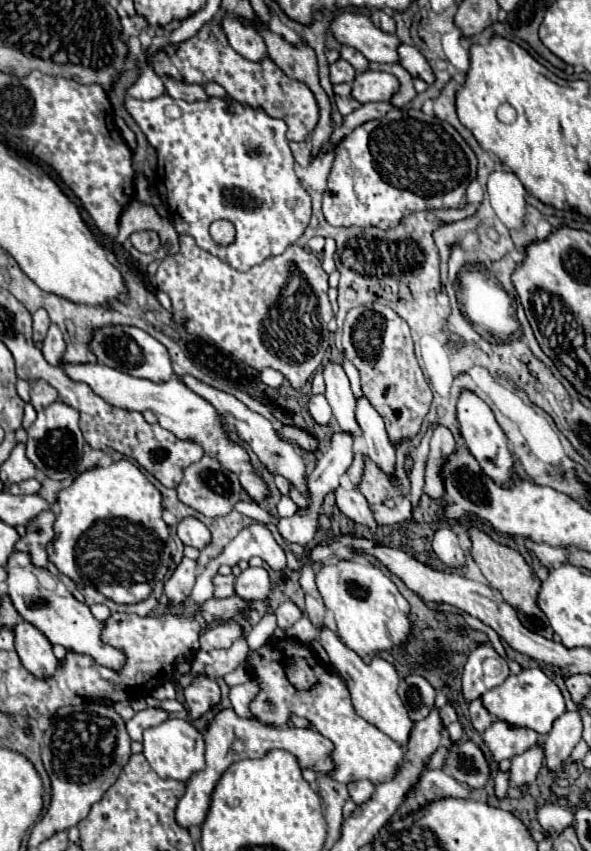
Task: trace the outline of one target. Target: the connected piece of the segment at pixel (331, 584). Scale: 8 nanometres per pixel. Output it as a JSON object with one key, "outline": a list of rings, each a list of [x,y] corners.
{"outline":[[[335,563],[317,571],[317,587],[333,611],[341,641],[355,651],[365,663],[383,651],[407,645],[413,623],[409,619],[409,603],[393,585],[393,581],[369,563]]]}

